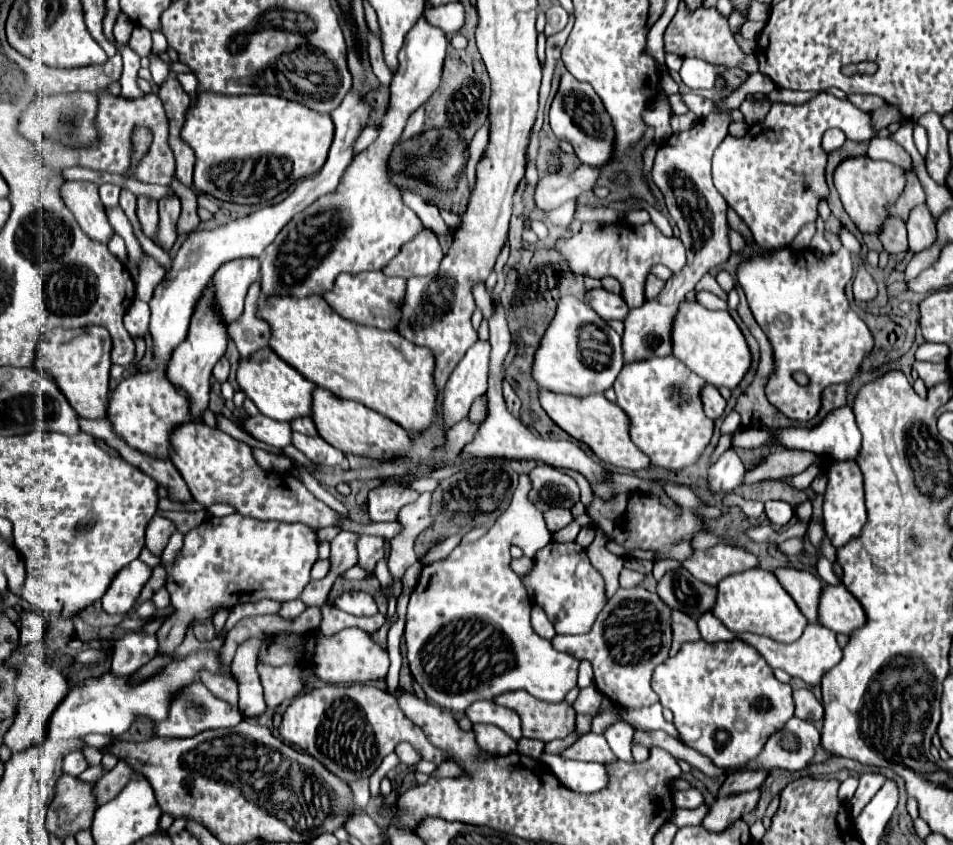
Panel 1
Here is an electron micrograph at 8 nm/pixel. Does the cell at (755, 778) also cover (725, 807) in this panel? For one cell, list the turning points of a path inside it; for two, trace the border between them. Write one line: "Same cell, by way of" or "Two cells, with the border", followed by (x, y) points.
Two cells, with the border (718, 798), (728, 797), (731, 795), (740, 795), (741, 793), (746, 793), (749, 791), (754, 791), (755, 789), (760, 789)

